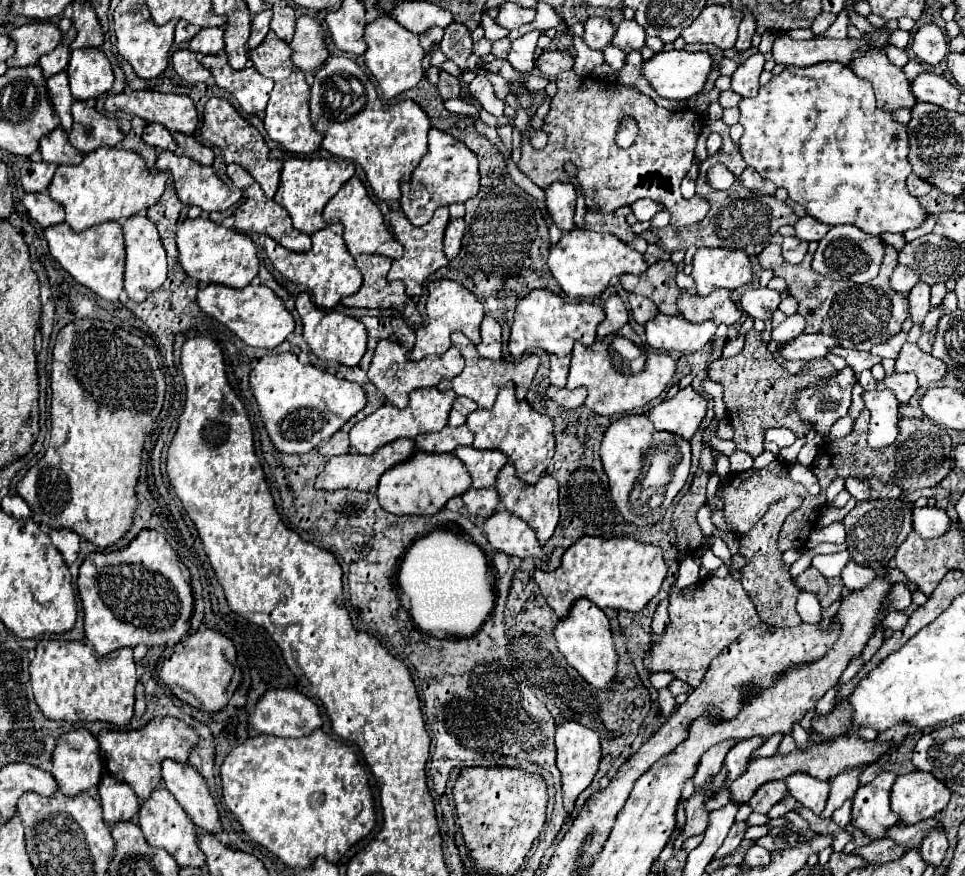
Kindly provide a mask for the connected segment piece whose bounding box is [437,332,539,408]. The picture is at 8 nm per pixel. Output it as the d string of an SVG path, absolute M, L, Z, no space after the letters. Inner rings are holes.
M453 332L451 334L451 342L453 346L457 346L465 358L465 370L451 378L451 380L441 380L443 384L439 384L437 388L443 392L443 390L455 390L457 396L465 396L473 402L477 402L481 408L491 408L493 402L495 402L495 396L497 392L507 384L507 382L513 382L515 384L515 392L517 392L517 400L523 400L531 382L533 382L533 376L537 372L537 366L539 366L539 356L537 354L531 354L531 356L525 356L523 360L519 362L505 362L505 360L499 360L499 362L493 362L493 360L487 360L487 358L481 358L479 352L475 350L475 344L471 344L467 340L467 336L463 332Z

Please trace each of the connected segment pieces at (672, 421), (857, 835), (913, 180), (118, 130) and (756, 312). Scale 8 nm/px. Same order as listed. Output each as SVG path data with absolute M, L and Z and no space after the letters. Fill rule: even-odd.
M691 386L677 392L675 398L663 400L649 412L649 420L657 430L667 430L689 440L707 412L707 400Z
M851 823L846 826L846 830L853 835L853 840L844 848L844 853L846 854L850 854L854 849L863 847L871 842L871 839L866 834L853 828Z
M911 174L909 178L907 178L907 190L915 196L915 198L921 198L921 196L925 196L929 190L931 190L933 186L931 184L927 184L927 182L923 182L919 176L915 176L915 174Z
M81 100L71 106L71 114L73 128L69 132L69 140L83 154L101 146L117 146L131 130L131 122L127 118L107 118Z
M749 288L741 296L741 308L745 310L745 314L749 314L751 318L759 318L765 324L771 322L771 314L777 310L779 302L779 292L769 288Z

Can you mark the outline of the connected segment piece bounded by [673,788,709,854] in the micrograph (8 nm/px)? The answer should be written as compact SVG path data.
M695 788L693 796L685 802L685 812L687 812L687 826L683 828L681 836L675 840L675 852L677 854L681 850L681 844L685 838L689 836L697 836L697 834L703 834L707 824L709 824L709 810L705 808L705 800L707 796L703 794L705 788Z

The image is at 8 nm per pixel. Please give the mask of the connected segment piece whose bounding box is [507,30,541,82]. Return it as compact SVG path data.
M529 32L529 34L525 34L525 36L521 36L521 38L517 38L515 42L513 42L513 46L511 46L511 50L509 50L509 62L511 62L511 66L515 68L515 70L519 70L521 74L523 74L523 80L521 82L525 82L525 78L531 74L531 70L533 70L533 62L535 62L535 48L537 48L537 38L539 38L539 34L541 32Z

